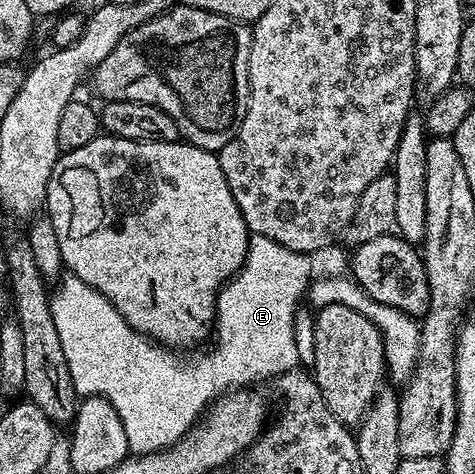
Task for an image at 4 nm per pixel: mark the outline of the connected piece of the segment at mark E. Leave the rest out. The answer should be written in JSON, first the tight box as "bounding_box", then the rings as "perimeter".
{"bounding_box":[50,235,314,453],"perimeter":[[[249,235],[248,256],[243,266],[216,296],[212,349],[185,355],[188,357],[184,361],[176,357],[179,355],[173,349],[131,328],[126,318],[114,310],[112,303],[86,286],[82,278],[65,275],[59,281],[61,284],[54,288],[50,299],[54,326],[58,326],[58,339],[62,342],[62,351],[66,353],[77,397],[101,396],[110,402],[110,406],[114,406],[114,410],[118,410],[118,418],[122,418],[122,426],[126,426],[129,453],[159,452],[161,448],[177,444],[205,415],[208,405],[225,392],[237,386],[255,385],[255,380],[262,380],[266,376],[275,378],[300,364],[298,346],[294,346],[294,318],[314,276],[312,260],[309,253],[290,250],[274,242],[274,238]]]}

